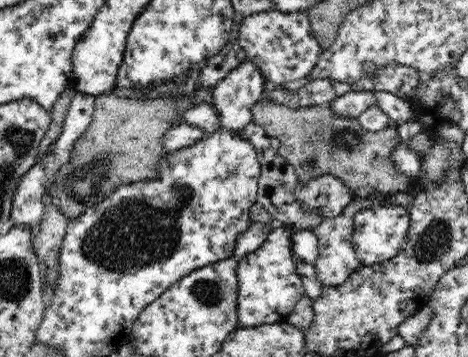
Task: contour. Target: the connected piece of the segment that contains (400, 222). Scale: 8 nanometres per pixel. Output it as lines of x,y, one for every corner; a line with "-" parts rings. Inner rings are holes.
375,204
354,217
353,249
362,266
373,266
399,254
408,238
410,210
395,204

